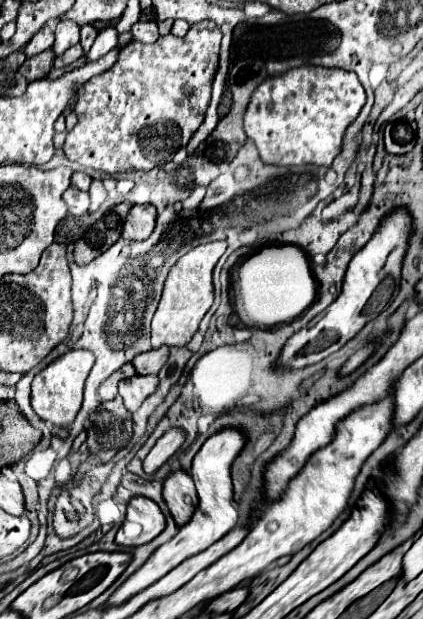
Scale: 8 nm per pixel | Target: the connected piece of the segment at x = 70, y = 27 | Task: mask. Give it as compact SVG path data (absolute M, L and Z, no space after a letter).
M58 20L58 24L56 24L56 42L54 42L52 50L56 54L62 54L72 44L76 44L78 38L80 38L80 26L76 22L72 22L72 20Z

